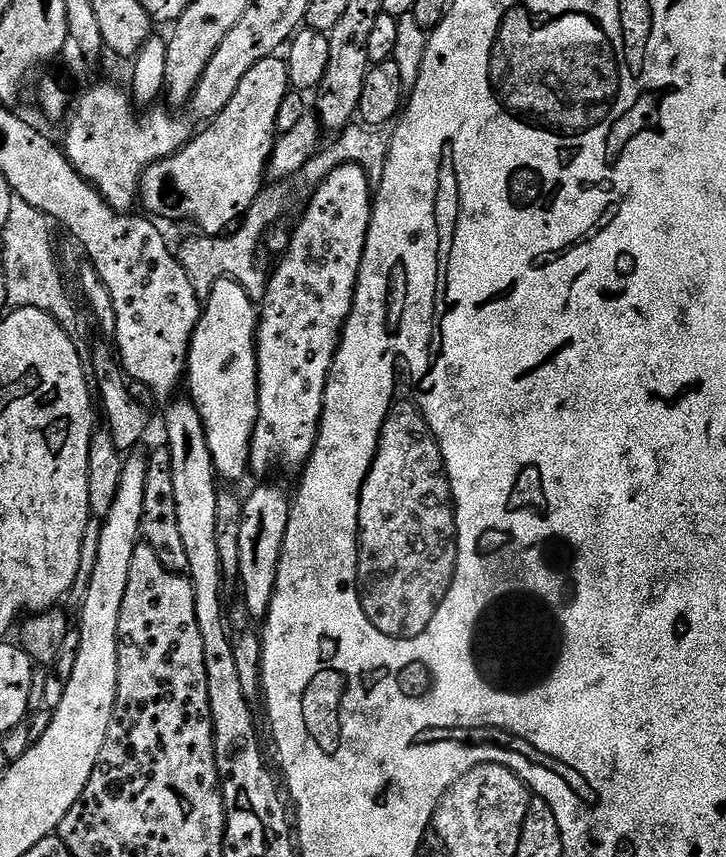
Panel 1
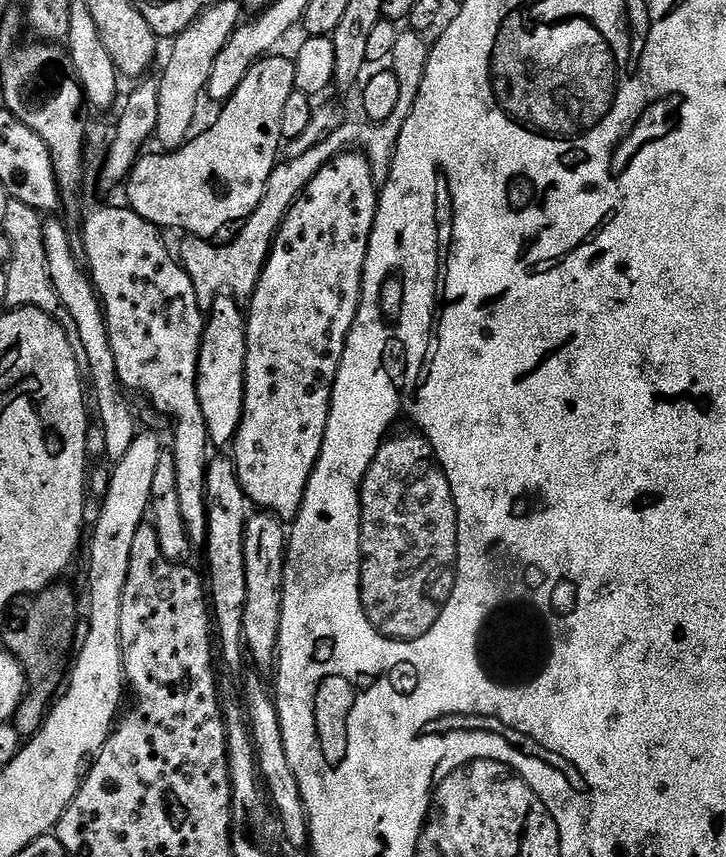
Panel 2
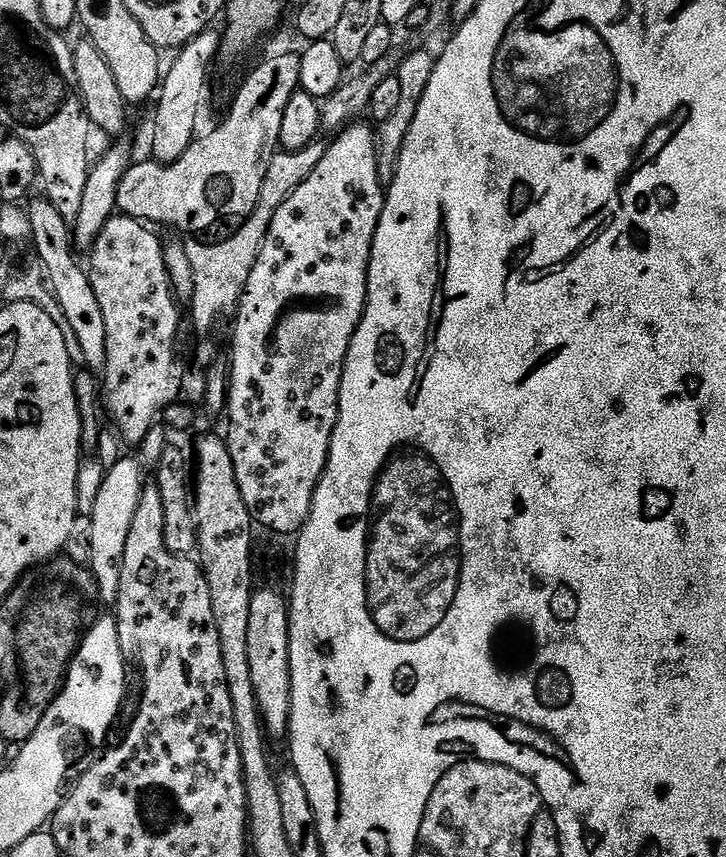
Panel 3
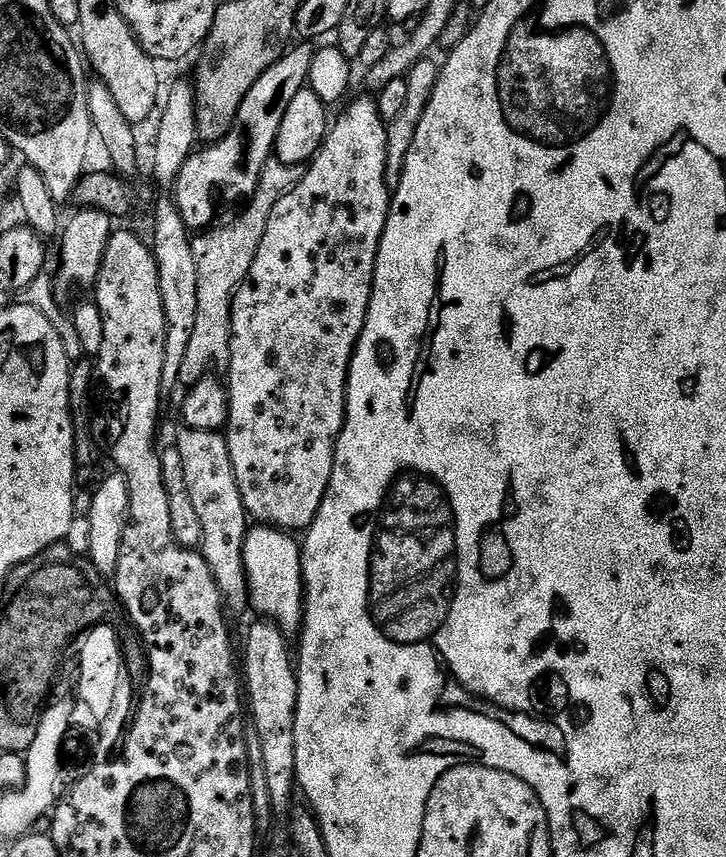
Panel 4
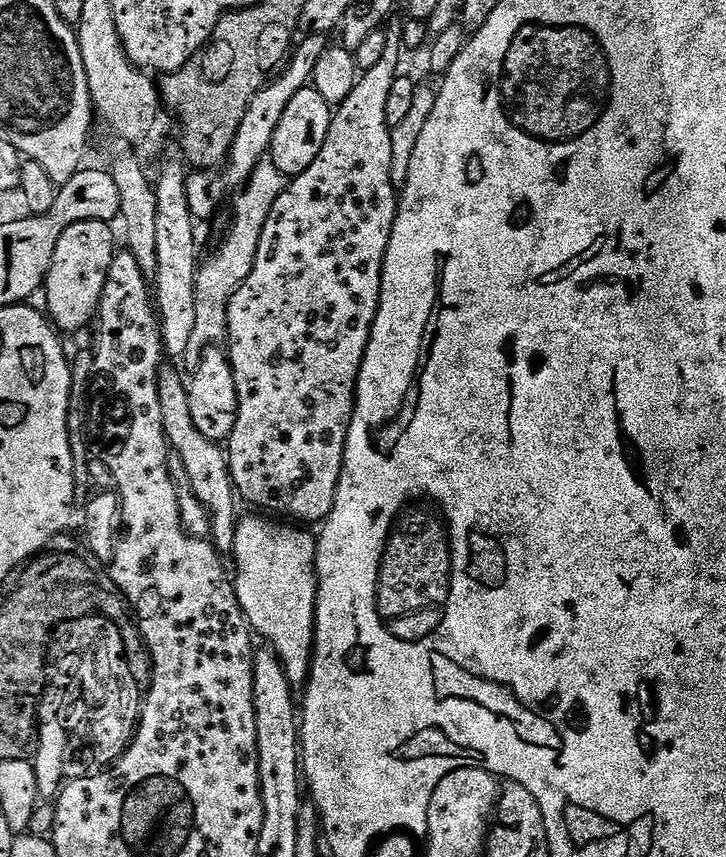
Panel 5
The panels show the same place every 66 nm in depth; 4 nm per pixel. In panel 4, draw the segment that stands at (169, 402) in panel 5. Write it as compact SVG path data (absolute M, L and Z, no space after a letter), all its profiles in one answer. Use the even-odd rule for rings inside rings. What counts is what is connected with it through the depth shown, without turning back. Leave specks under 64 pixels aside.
M190 427L183 429L174 446L178 454L182 454L182 467L186 473L186 490L190 490L190 499L194 510L202 522L202 542L198 549L204 557L206 566L210 566L210 572L214 574L214 580L218 582L218 590L224 599L224 607L233 617L240 616L244 611L249 611L248 599L248 575L246 574L246 562L244 561L244 547L250 527L250 517L246 506L242 502L242 494L238 490L238 482L234 478L234 466L230 462L230 450L227 439L219 431L207 432Z

